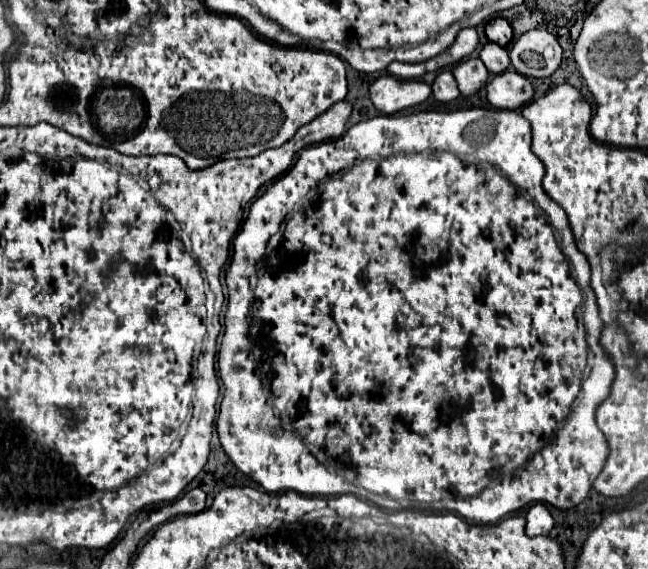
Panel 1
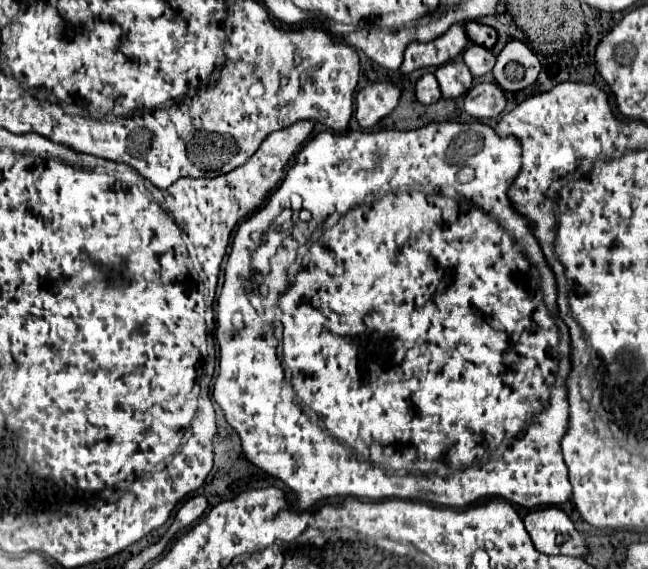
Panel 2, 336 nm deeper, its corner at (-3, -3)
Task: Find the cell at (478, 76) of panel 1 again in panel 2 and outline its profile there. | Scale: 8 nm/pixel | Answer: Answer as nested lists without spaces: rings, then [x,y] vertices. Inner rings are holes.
[[[454,60],[440,66],[434,76],[440,84],[442,98],[458,98],[472,88],[472,74],[462,60]]]

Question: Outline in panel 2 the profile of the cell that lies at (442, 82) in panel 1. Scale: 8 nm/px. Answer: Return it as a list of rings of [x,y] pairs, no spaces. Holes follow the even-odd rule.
[[[424,74],[416,82],[416,98],[422,104],[434,104],[442,98],[442,92],[438,88],[438,80],[434,78],[434,74]]]

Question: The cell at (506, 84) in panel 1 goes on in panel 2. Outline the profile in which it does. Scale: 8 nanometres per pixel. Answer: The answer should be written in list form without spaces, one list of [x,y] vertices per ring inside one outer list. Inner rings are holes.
[[[476,84],[464,96],[464,110],[476,120],[496,118],[506,108],[506,96],[498,84]]]

